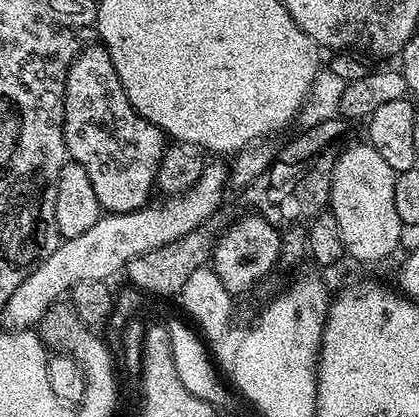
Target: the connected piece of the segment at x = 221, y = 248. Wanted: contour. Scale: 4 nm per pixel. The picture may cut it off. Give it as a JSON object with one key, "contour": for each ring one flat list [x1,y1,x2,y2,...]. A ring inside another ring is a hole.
{"contour":[[245,213,242,219,237,219,222,235,216,236,213,253,211,256,211,266,213,272,223,281,223,285,234,297,240,297,244,291,249,291,253,283,260,279,265,279,273,271,273,266,283,255,281,246,282,232,268,223,262,215,256,213]]}

